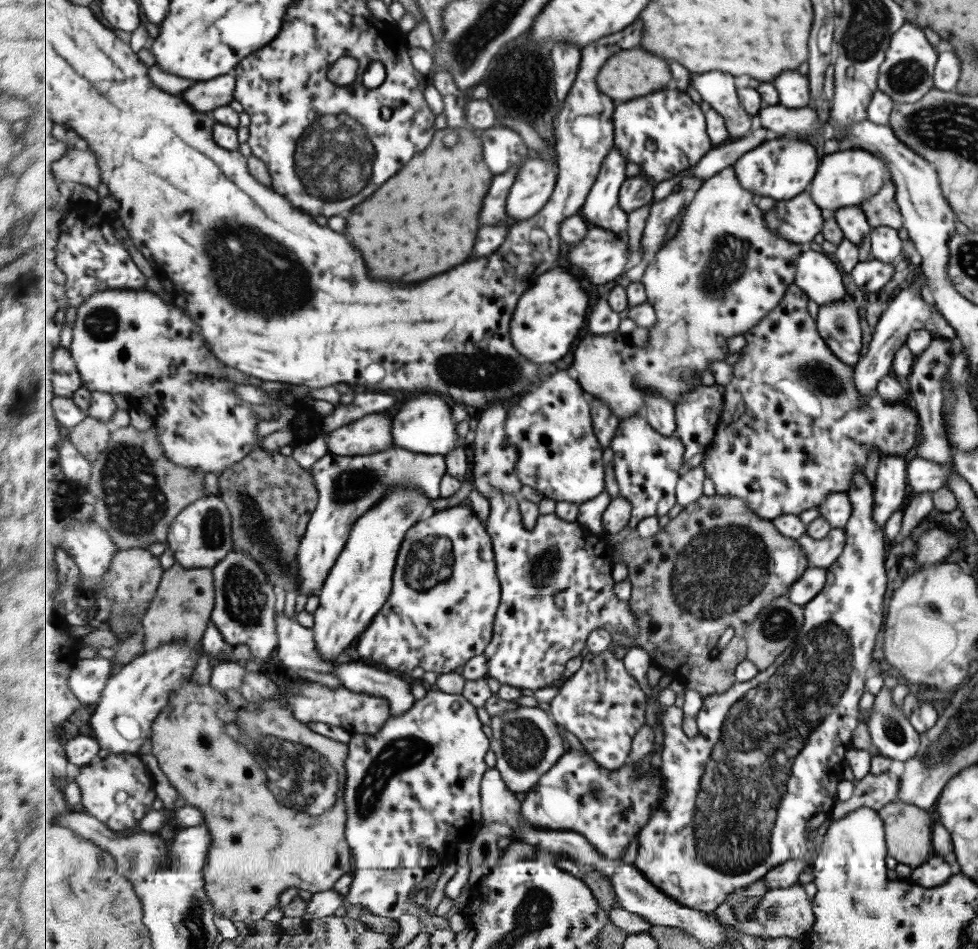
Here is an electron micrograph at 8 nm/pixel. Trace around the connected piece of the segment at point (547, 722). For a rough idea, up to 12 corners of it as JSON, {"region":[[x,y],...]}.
{"region":[[547,707],[493,716],[495,767],[529,793],[566,753]]}

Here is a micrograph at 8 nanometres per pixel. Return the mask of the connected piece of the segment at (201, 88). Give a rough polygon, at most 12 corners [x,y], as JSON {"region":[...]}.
{"region":[[236,75],[195,82],[183,94],[191,106],[211,113],[233,102]]}

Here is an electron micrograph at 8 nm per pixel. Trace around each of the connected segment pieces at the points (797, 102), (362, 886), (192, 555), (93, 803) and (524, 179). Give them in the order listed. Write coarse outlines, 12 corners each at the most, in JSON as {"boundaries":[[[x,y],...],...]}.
{"boundaries":[[[783,72],[773,84],[787,108],[809,104],[809,79]],[[354,869],[346,899],[387,918],[405,914],[426,869]],[[209,494],[175,518],[166,545],[188,569],[234,548],[233,518]],[[109,754],[79,770],[80,809],[116,832],[157,798],[137,754]],[[531,155],[506,208],[522,221],[541,213],[558,184],[558,167]]]}

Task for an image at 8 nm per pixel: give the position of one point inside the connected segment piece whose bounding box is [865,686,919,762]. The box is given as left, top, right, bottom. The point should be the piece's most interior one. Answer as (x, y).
(890, 732)

